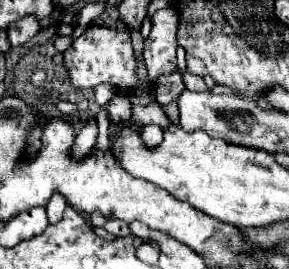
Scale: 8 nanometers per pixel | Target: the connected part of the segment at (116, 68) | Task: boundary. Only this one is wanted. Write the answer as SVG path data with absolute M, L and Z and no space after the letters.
M90 25L74 43L64 51L64 65L68 69L70 81L78 89L94 89L100 83L110 83L118 91L126 93L140 87L140 77L136 71L136 53L130 45L128 31L118 31L112 27Z

